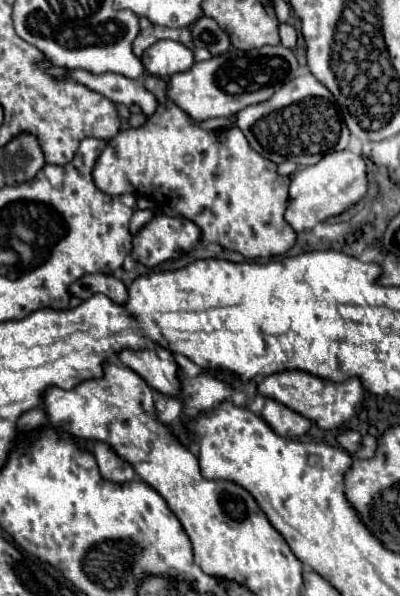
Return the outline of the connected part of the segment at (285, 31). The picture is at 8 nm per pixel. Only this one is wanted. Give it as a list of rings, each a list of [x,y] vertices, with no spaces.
[[[281,24],[281,26],[279,26],[279,34],[281,34],[281,44],[283,44],[285,48],[295,48],[295,44],[297,44],[297,32],[295,32],[293,26]]]

